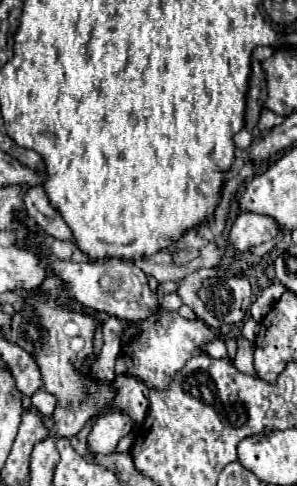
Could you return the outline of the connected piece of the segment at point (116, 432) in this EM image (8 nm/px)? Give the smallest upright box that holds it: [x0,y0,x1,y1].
[90,412,134,454]

